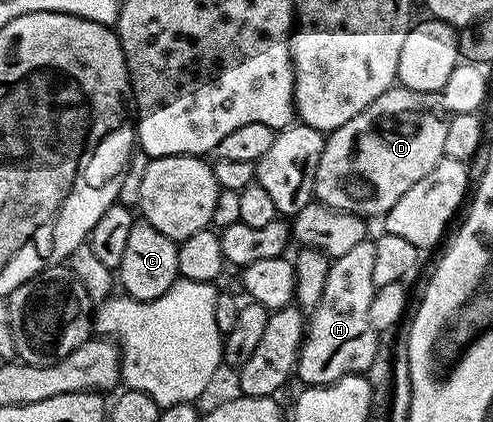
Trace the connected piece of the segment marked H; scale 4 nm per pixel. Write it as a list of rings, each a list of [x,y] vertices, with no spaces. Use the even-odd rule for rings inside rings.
[[[368,240],[361,244],[356,244],[354,248],[349,252],[345,252],[345,256],[334,259],[331,267],[329,268],[329,276],[325,276],[325,292],[321,292],[321,300],[317,304],[317,308],[310,311],[309,321],[305,326],[305,337],[303,339],[303,346],[299,350],[299,364],[297,367],[297,378],[298,381],[303,381],[304,387],[308,386],[328,386],[333,384],[337,380],[341,380],[345,376],[350,374],[363,374],[367,372],[367,369],[375,362],[375,357],[379,354],[379,338],[380,335],[370,326],[369,320],[369,306],[373,303],[374,294],[377,287],[373,284],[373,248],[375,247],[374,241]]]

